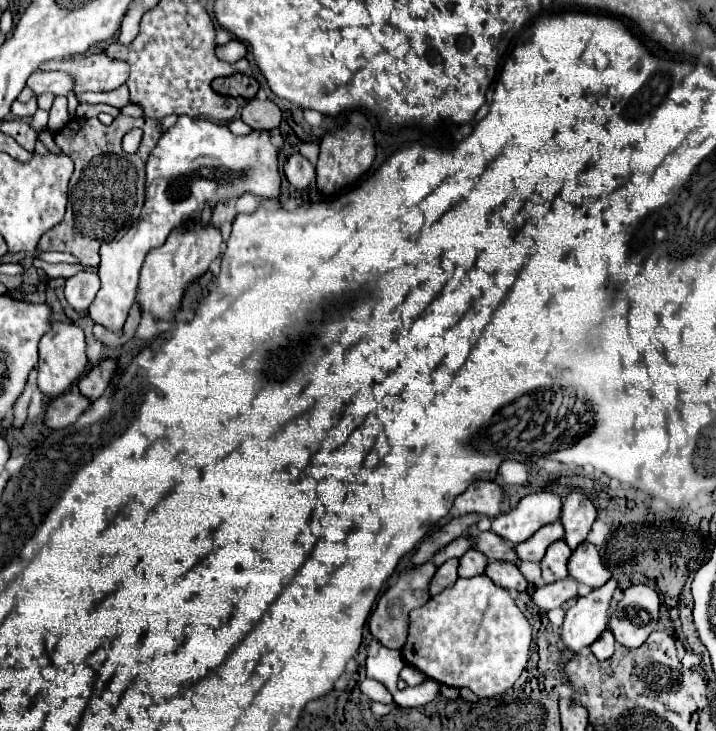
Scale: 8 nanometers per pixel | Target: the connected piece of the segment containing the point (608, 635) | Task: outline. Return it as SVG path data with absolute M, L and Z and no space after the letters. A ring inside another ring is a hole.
M604 630L604 632L600 634L600 638L598 638L596 642L592 642L590 650L592 650L592 654L594 654L598 660L604 660L604 658L610 658L610 656L614 654L614 644L616 644L616 640L614 640L612 632L610 632L610 630Z

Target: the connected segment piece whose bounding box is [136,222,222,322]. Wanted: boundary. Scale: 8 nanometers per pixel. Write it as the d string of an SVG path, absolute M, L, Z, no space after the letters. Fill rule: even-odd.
M192 222L188 230L172 232L166 244L152 250L152 254L148 254L142 266L140 282L138 282L138 296L136 296L140 310L152 314L154 320L174 322L186 288L208 270L212 260L218 258L220 244L222 244L220 230L216 230L212 224L208 224L208 228L202 228L198 222Z

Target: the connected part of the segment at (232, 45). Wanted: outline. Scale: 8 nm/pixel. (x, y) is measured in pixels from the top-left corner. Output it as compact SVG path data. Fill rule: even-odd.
M230 40L228 44L216 48L216 56L218 56L220 60L224 60L224 62L230 62L230 64L238 62L240 58L244 58L246 52L248 52L248 50L246 50L246 46L244 46L240 40Z

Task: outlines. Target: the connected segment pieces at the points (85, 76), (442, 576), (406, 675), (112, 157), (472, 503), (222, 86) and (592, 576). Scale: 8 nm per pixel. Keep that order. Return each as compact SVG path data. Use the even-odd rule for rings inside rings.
M90 54L80 58L64 58L46 62L48 70L62 70L74 78L74 94L108 92L122 86L128 78L128 64L108 58L106 54Z
M448 560L448 562L444 562L442 566L438 566L436 574L434 574L432 580L430 580L430 588L428 588L428 590L430 590L430 596L436 596L436 594L440 594L442 590L454 586L454 582L456 582L456 578L458 578L456 568L458 568L458 560Z
M406 664L406 666L402 668L400 678L402 678L408 686L420 686L422 682L426 682L426 680L428 680L428 678L426 678L418 668L414 668L412 664Z
M120 114L110 126L102 124L98 118L72 118L62 130L54 132L54 142L66 156L74 160L74 174L70 180L68 208L64 220L48 230L38 242L40 250L70 252L78 258L80 266L98 266L98 248L102 242L120 238L128 226L138 218L144 204L144 164L148 154L162 136L158 120L152 118L132 118ZM142 128L142 144L136 154L126 154L120 146L122 136L132 130Z
M474 482L468 486L468 490L464 494L460 494L454 500L454 508L458 510L458 514L488 514L488 516L498 516L500 510L500 502L504 498L502 488L496 482Z
M232 74L232 76L224 76L224 78L216 78L212 82L212 88L224 96L242 96L242 98L254 98L258 92L258 82L252 76L246 74Z
M582 542L572 552L572 556L568 560L568 574L576 582L582 582L582 584L586 584L590 588L602 586L612 576L608 572L608 568L602 564L596 546L590 544L590 542Z

